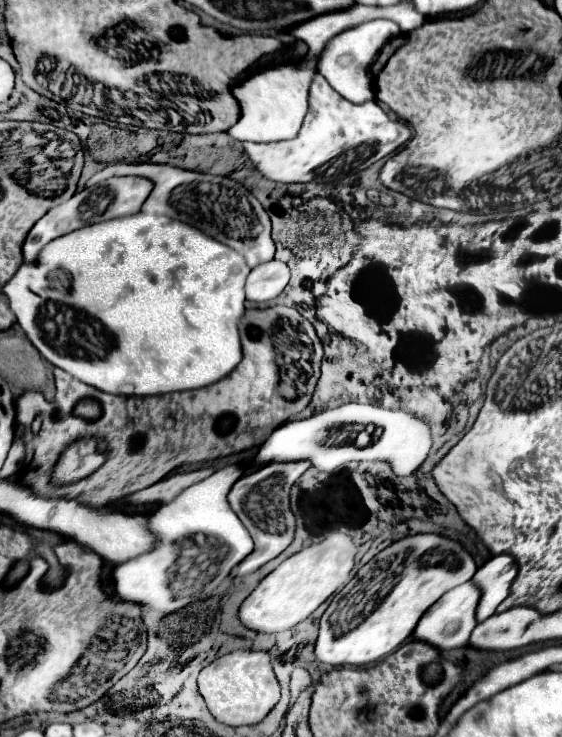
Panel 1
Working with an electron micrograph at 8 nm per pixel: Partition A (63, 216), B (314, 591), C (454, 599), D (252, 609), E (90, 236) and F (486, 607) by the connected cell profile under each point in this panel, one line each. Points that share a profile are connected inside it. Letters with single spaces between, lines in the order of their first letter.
A
B D
C
E
F

